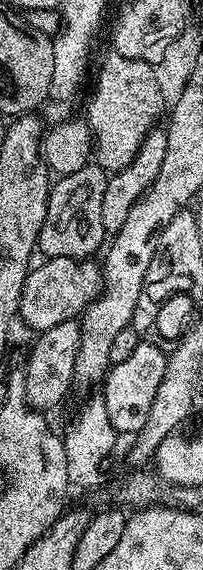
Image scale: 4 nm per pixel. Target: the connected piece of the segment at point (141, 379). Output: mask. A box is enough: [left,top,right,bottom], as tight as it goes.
[100,339,167,435]

